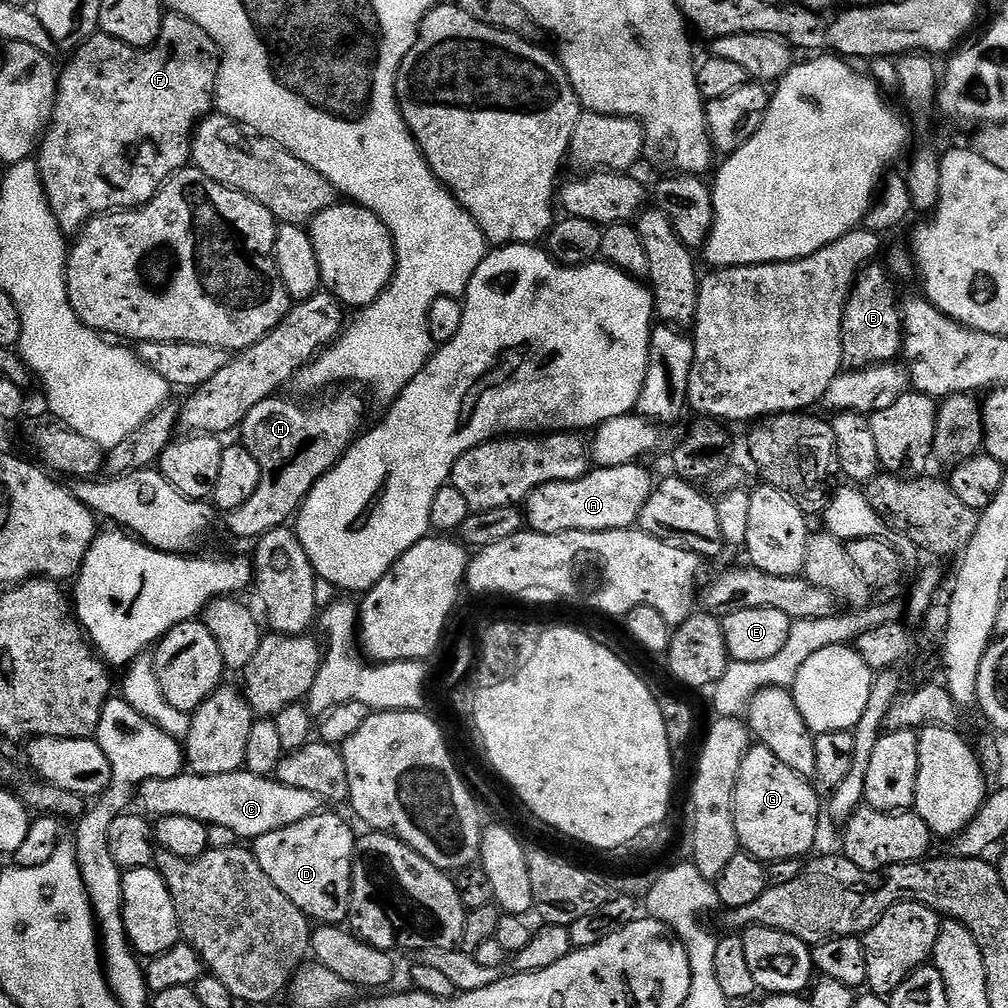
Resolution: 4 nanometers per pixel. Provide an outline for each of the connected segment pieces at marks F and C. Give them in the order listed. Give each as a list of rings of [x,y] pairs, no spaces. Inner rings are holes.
[[[175,14],[165,15],[164,28],[160,31],[160,37],[151,48],[143,50],[132,48],[113,36],[97,34],[91,36],[86,43],[75,49],[72,61],[59,73],[56,81],[56,105],[52,111],[52,121],[48,124],[43,140],[38,149],[38,163],[40,165],[40,177],[44,183],[44,193],[48,196],[48,205],[52,208],[54,218],[58,226],[66,234],[79,233],[80,229],[92,219],[93,216],[103,216],[110,212],[119,212],[125,208],[140,208],[149,204],[158,194],[158,190],[174,173],[189,167],[192,158],[192,134],[196,125],[213,111],[216,99],[216,77],[218,75],[218,60],[208,52],[215,53],[217,46],[190,18]]]
[[[247,770],[217,776],[181,774],[174,778],[165,776],[148,778],[139,788],[138,804],[145,808],[143,811],[149,817],[159,818],[183,814],[185,818],[198,818],[198,822],[203,824],[224,826],[232,830],[239,838],[248,839],[248,842],[255,842],[262,834],[270,834],[270,830],[282,830],[286,826],[294,826],[294,822],[302,822],[302,818],[310,818],[322,808],[322,801],[318,794],[310,794],[308,790],[286,786],[281,780],[271,776],[259,776]]]

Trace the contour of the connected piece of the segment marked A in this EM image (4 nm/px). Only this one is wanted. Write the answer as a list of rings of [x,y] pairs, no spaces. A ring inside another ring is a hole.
[[[637,462],[613,468],[593,467],[577,480],[546,482],[546,486],[538,486],[522,505],[527,527],[538,534],[609,532],[633,527],[654,487],[654,479],[644,466]]]

